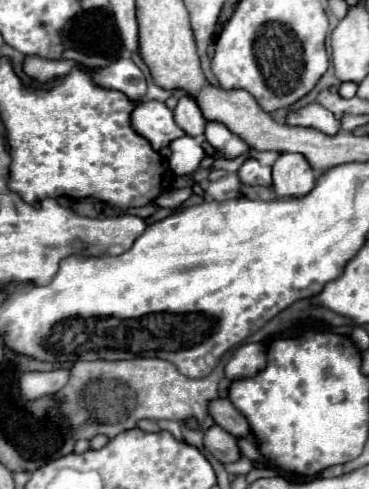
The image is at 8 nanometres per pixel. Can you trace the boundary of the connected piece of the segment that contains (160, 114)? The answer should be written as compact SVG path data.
M144 100L130 112L130 126L136 134L148 140L148 144L158 152L166 148L174 138L184 136L174 122L174 114L164 102Z

